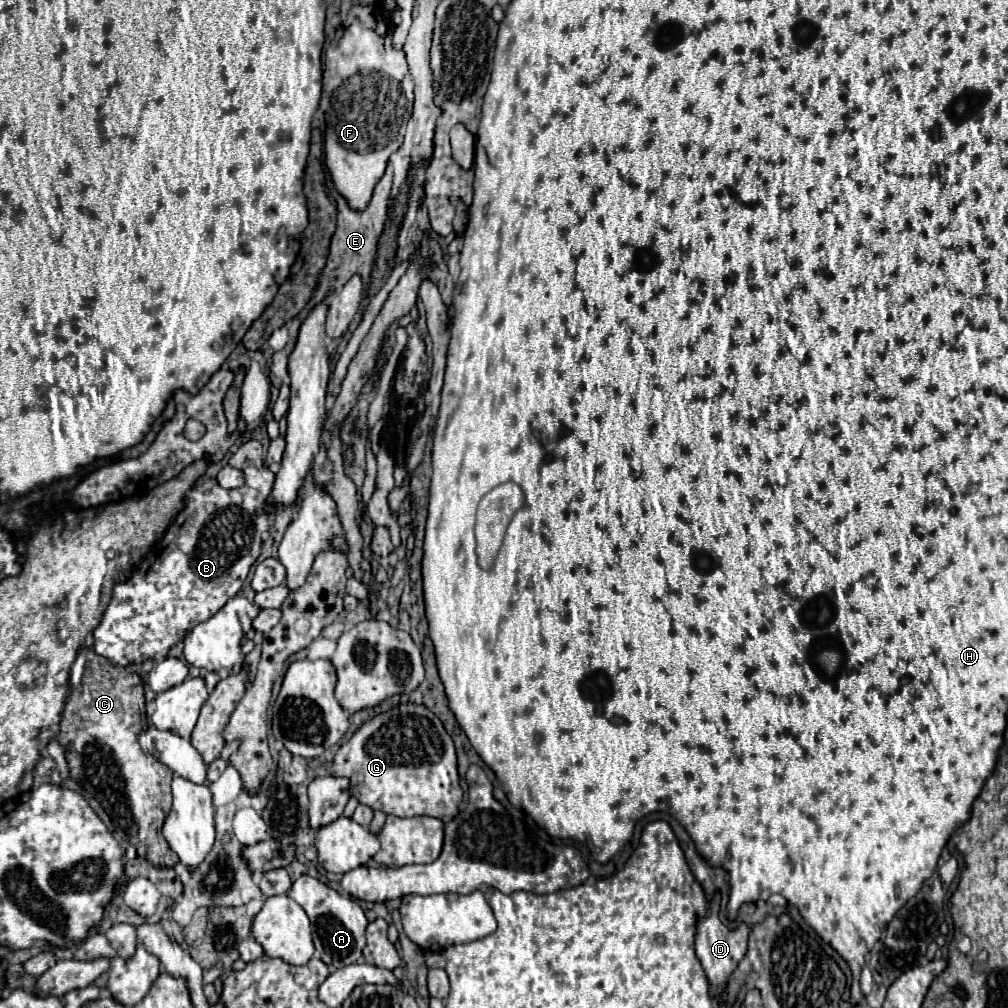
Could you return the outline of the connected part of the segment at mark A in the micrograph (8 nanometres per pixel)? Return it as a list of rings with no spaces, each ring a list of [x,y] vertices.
[[[307,875],[299,877],[287,895],[307,913],[307,917],[311,921],[317,959],[321,959],[331,969],[341,969],[363,957],[363,947],[367,945],[365,929],[367,929],[369,921],[355,899],[343,897],[337,891],[323,885],[321,881],[307,877]]]

